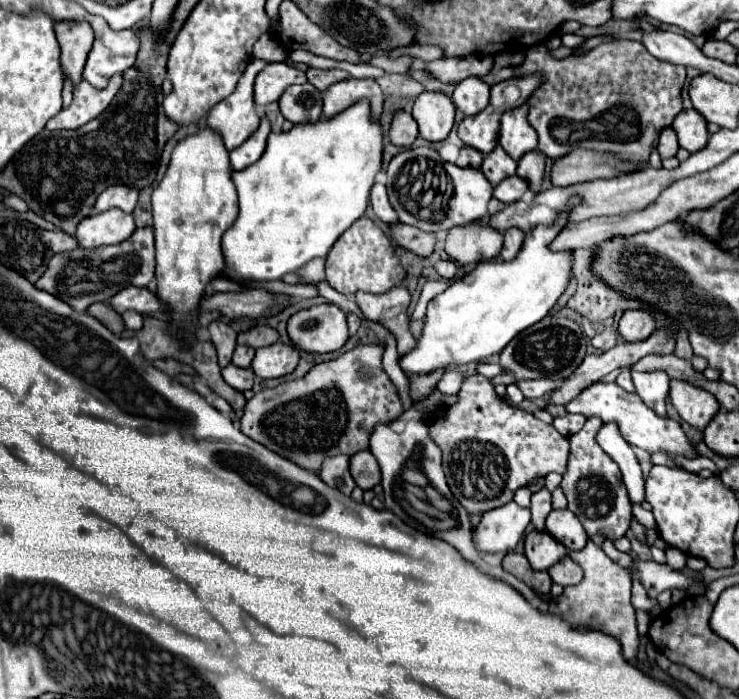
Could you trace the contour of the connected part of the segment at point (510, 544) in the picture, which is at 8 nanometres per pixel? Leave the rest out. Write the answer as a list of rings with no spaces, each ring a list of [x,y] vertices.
[[[507,503],[503,507],[487,511],[481,517],[477,529],[473,529],[475,549],[481,555],[513,551],[519,539],[525,535],[529,519],[529,509],[523,509],[517,503]]]

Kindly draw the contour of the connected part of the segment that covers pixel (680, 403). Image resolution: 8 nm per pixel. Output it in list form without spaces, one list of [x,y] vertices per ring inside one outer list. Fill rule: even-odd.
[[[677,379],[671,381],[669,399],[681,415],[681,419],[699,431],[703,431],[719,411],[719,403],[713,399],[713,395],[701,391],[699,387],[693,387],[691,383],[681,383]]]

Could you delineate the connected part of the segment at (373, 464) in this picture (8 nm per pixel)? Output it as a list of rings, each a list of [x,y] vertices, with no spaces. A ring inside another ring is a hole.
[[[359,451],[357,455],[353,455],[349,461],[349,471],[351,471],[351,477],[355,479],[355,483],[363,491],[375,487],[381,481],[379,465],[371,451]]]

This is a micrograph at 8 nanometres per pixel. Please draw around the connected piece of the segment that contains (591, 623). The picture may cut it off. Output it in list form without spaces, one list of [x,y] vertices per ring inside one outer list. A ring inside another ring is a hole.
[[[591,539],[581,551],[571,551],[569,557],[583,569],[585,577],[579,585],[565,587],[563,595],[551,601],[549,609],[567,609],[567,611],[555,611],[555,613],[573,627],[591,627],[591,629],[603,631],[605,635],[615,637],[621,643],[623,657],[627,661],[633,661],[639,651],[641,637],[637,633],[635,609],[631,605],[631,577],[621,567],[617,567],[603,553],[603,549],[597,547]]]

